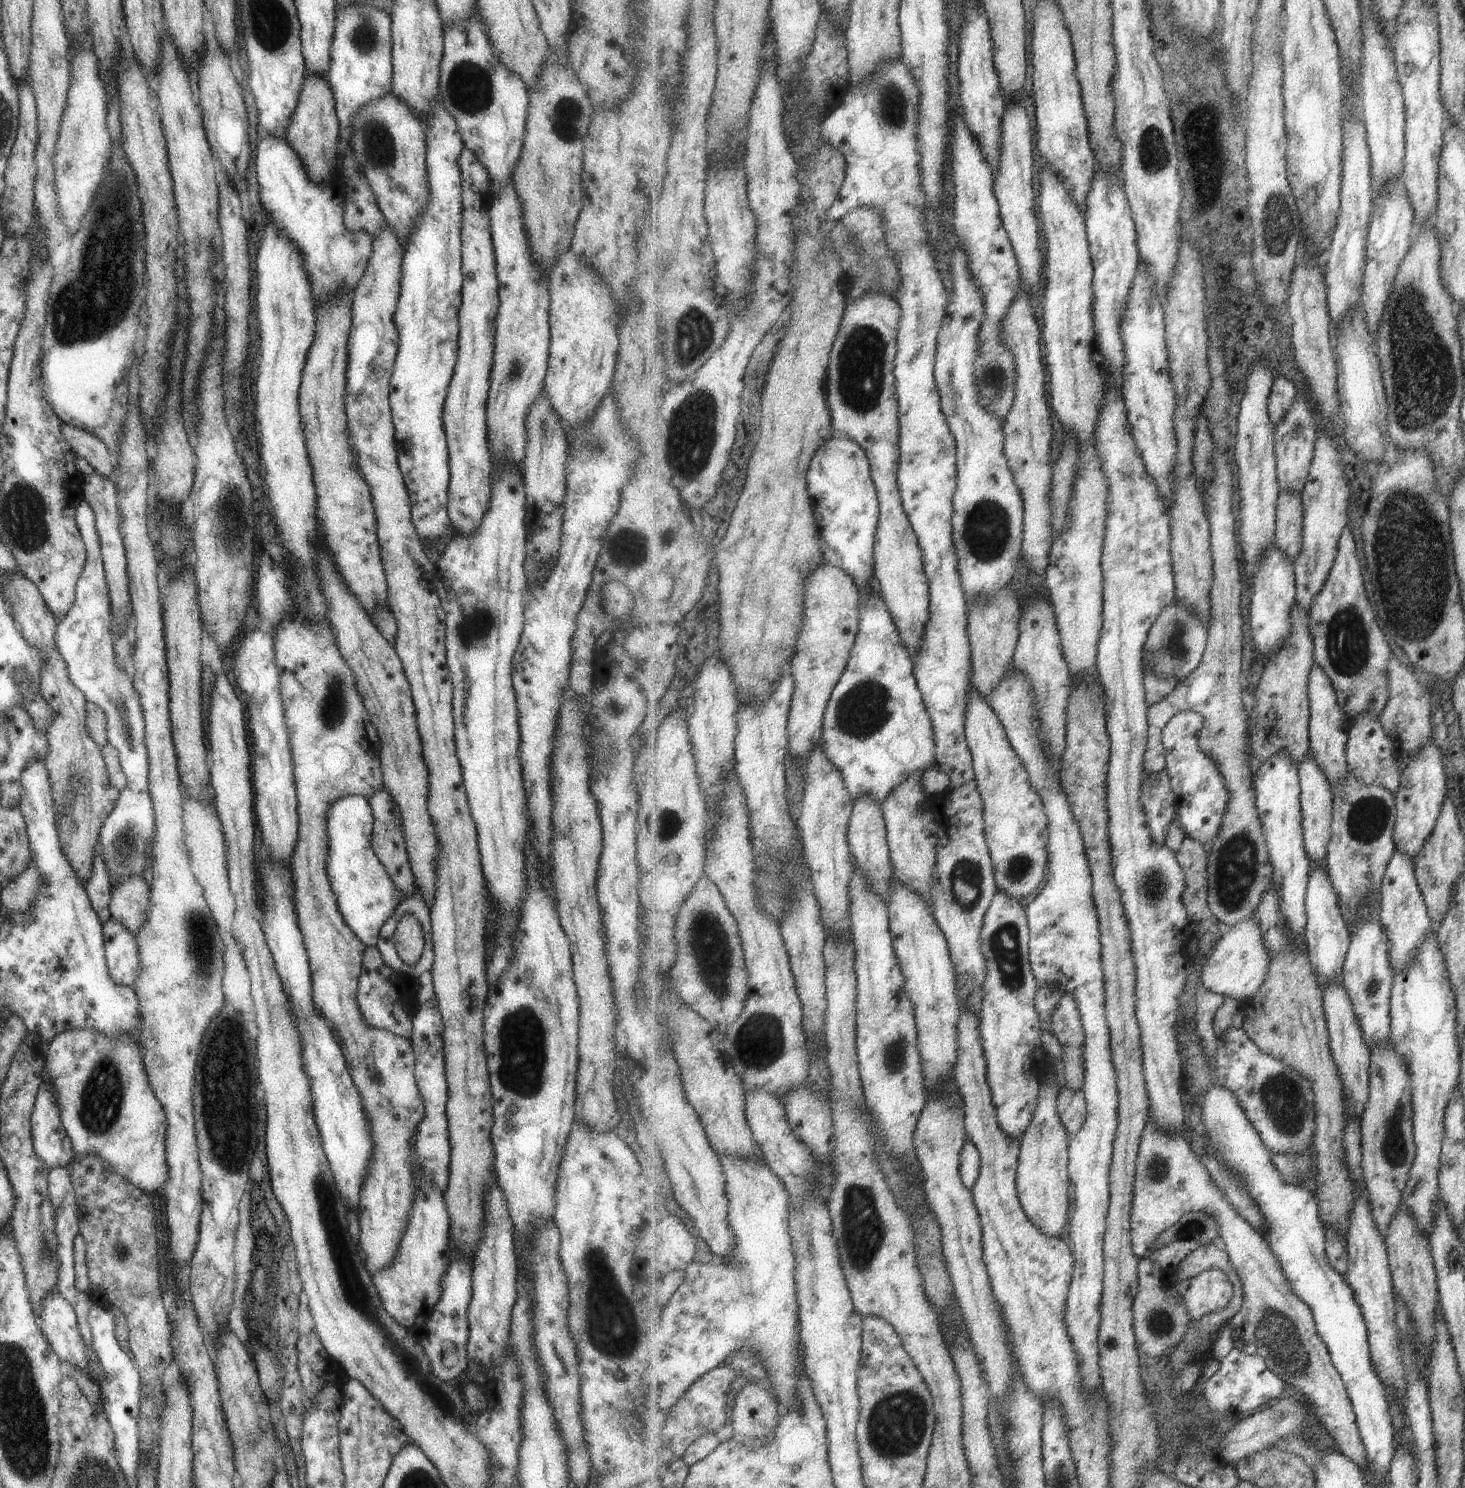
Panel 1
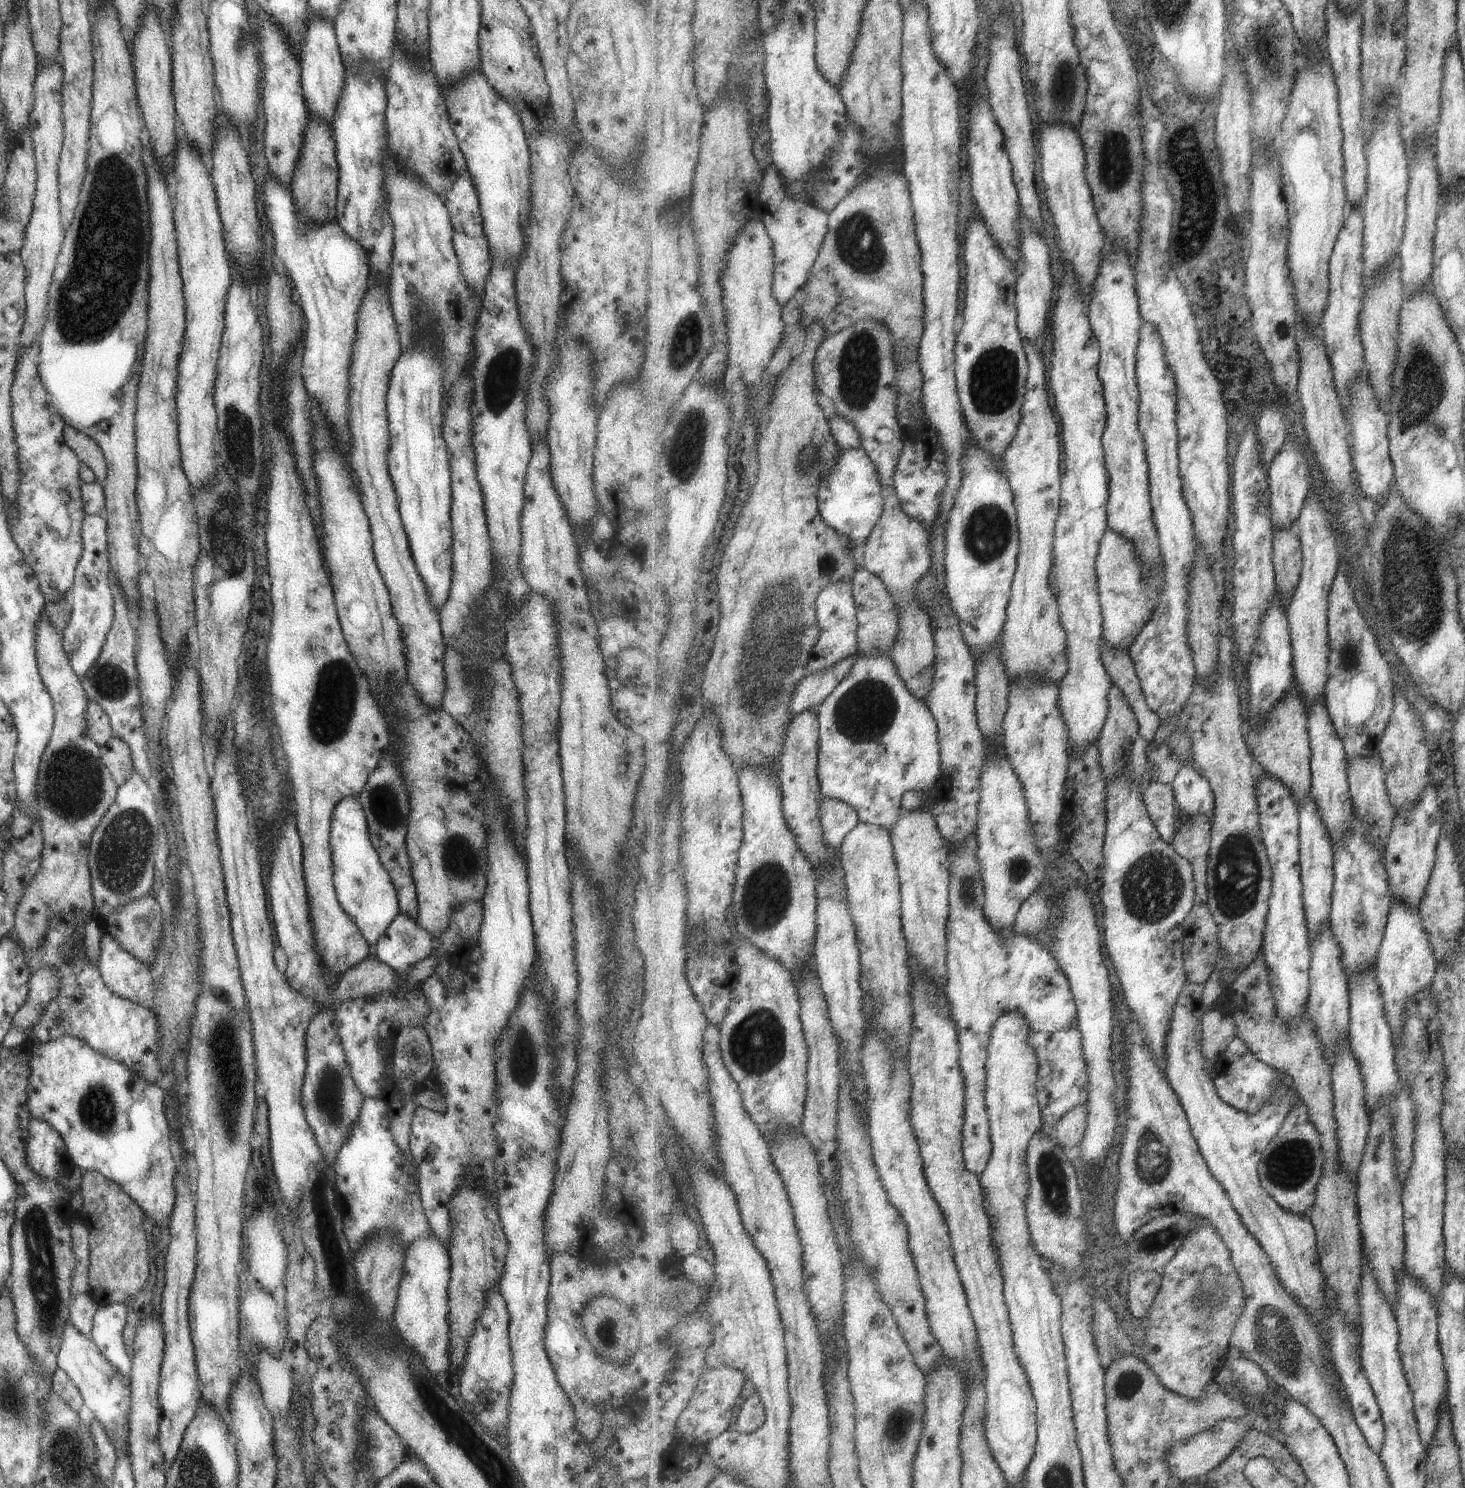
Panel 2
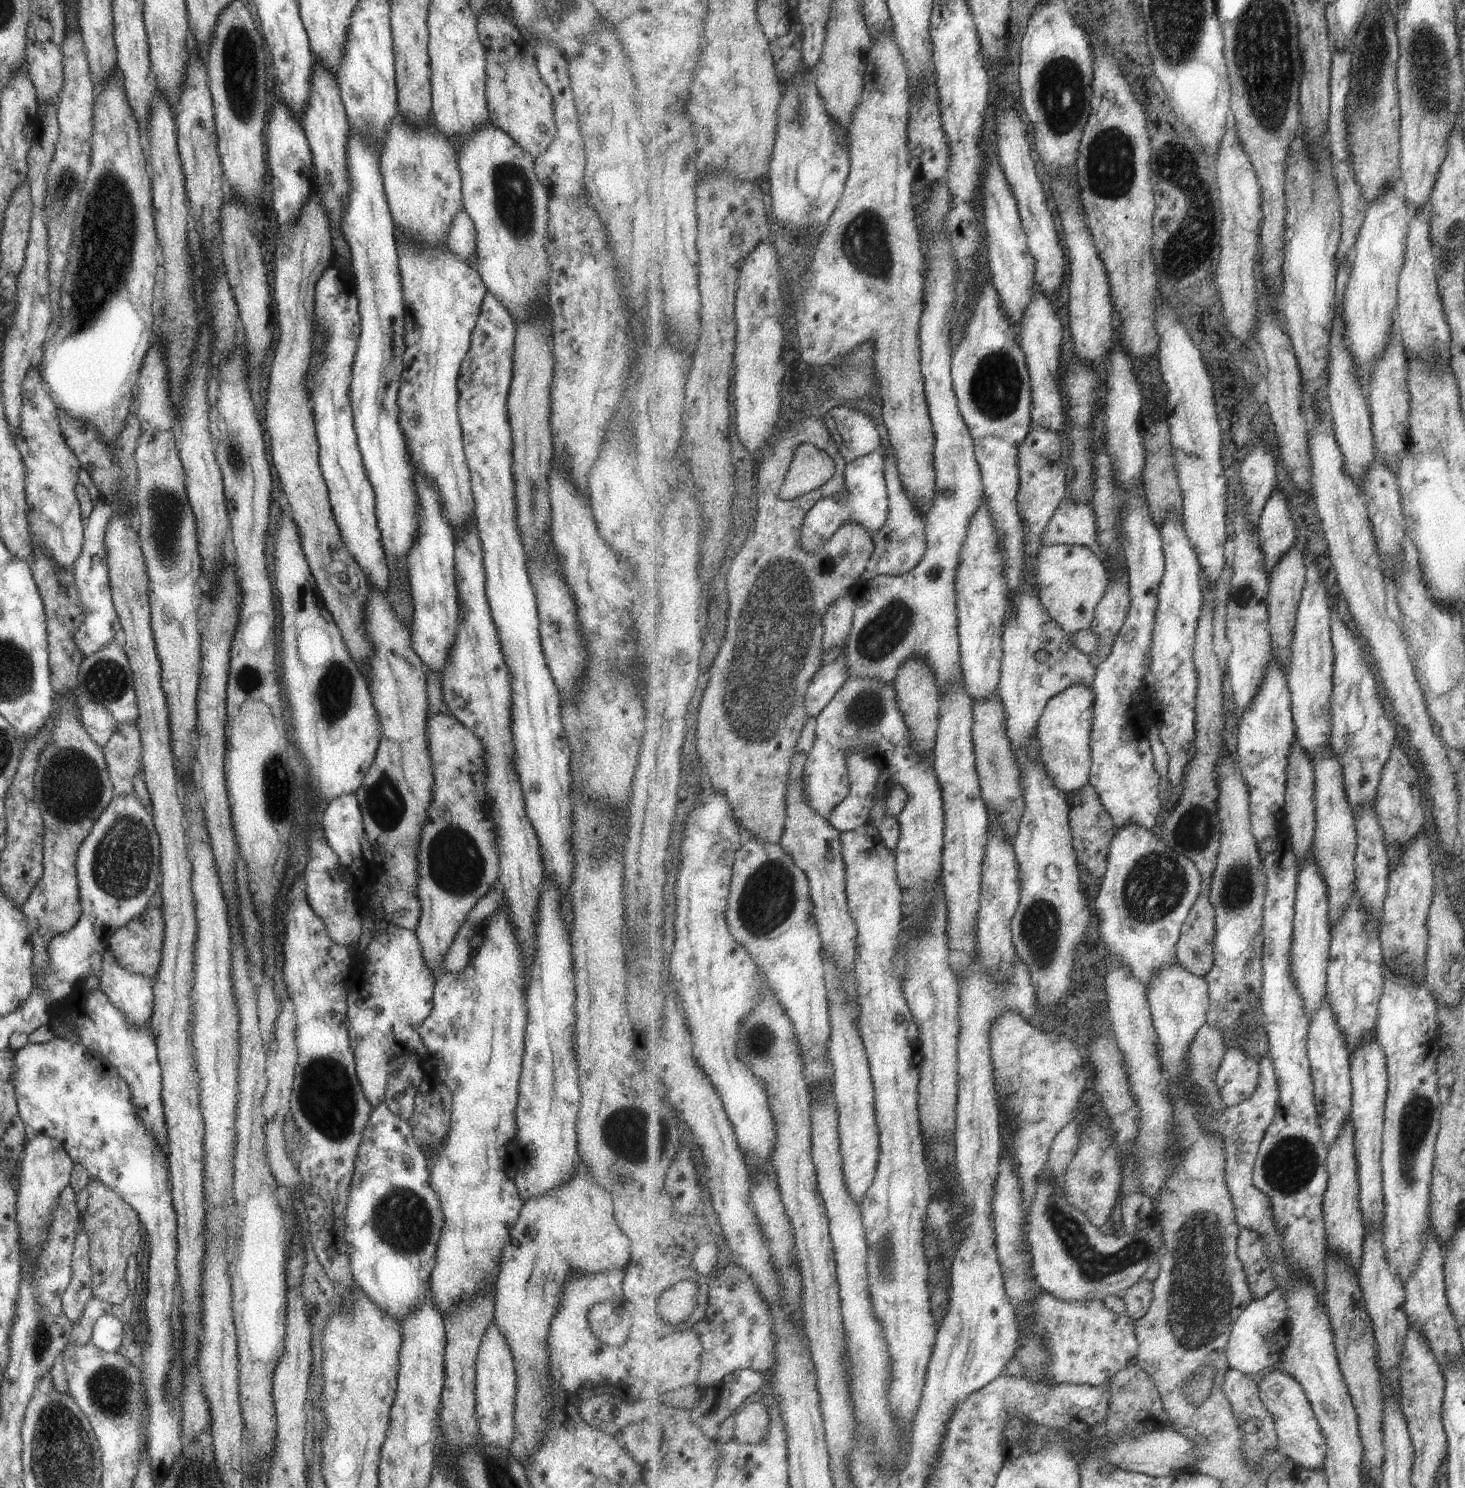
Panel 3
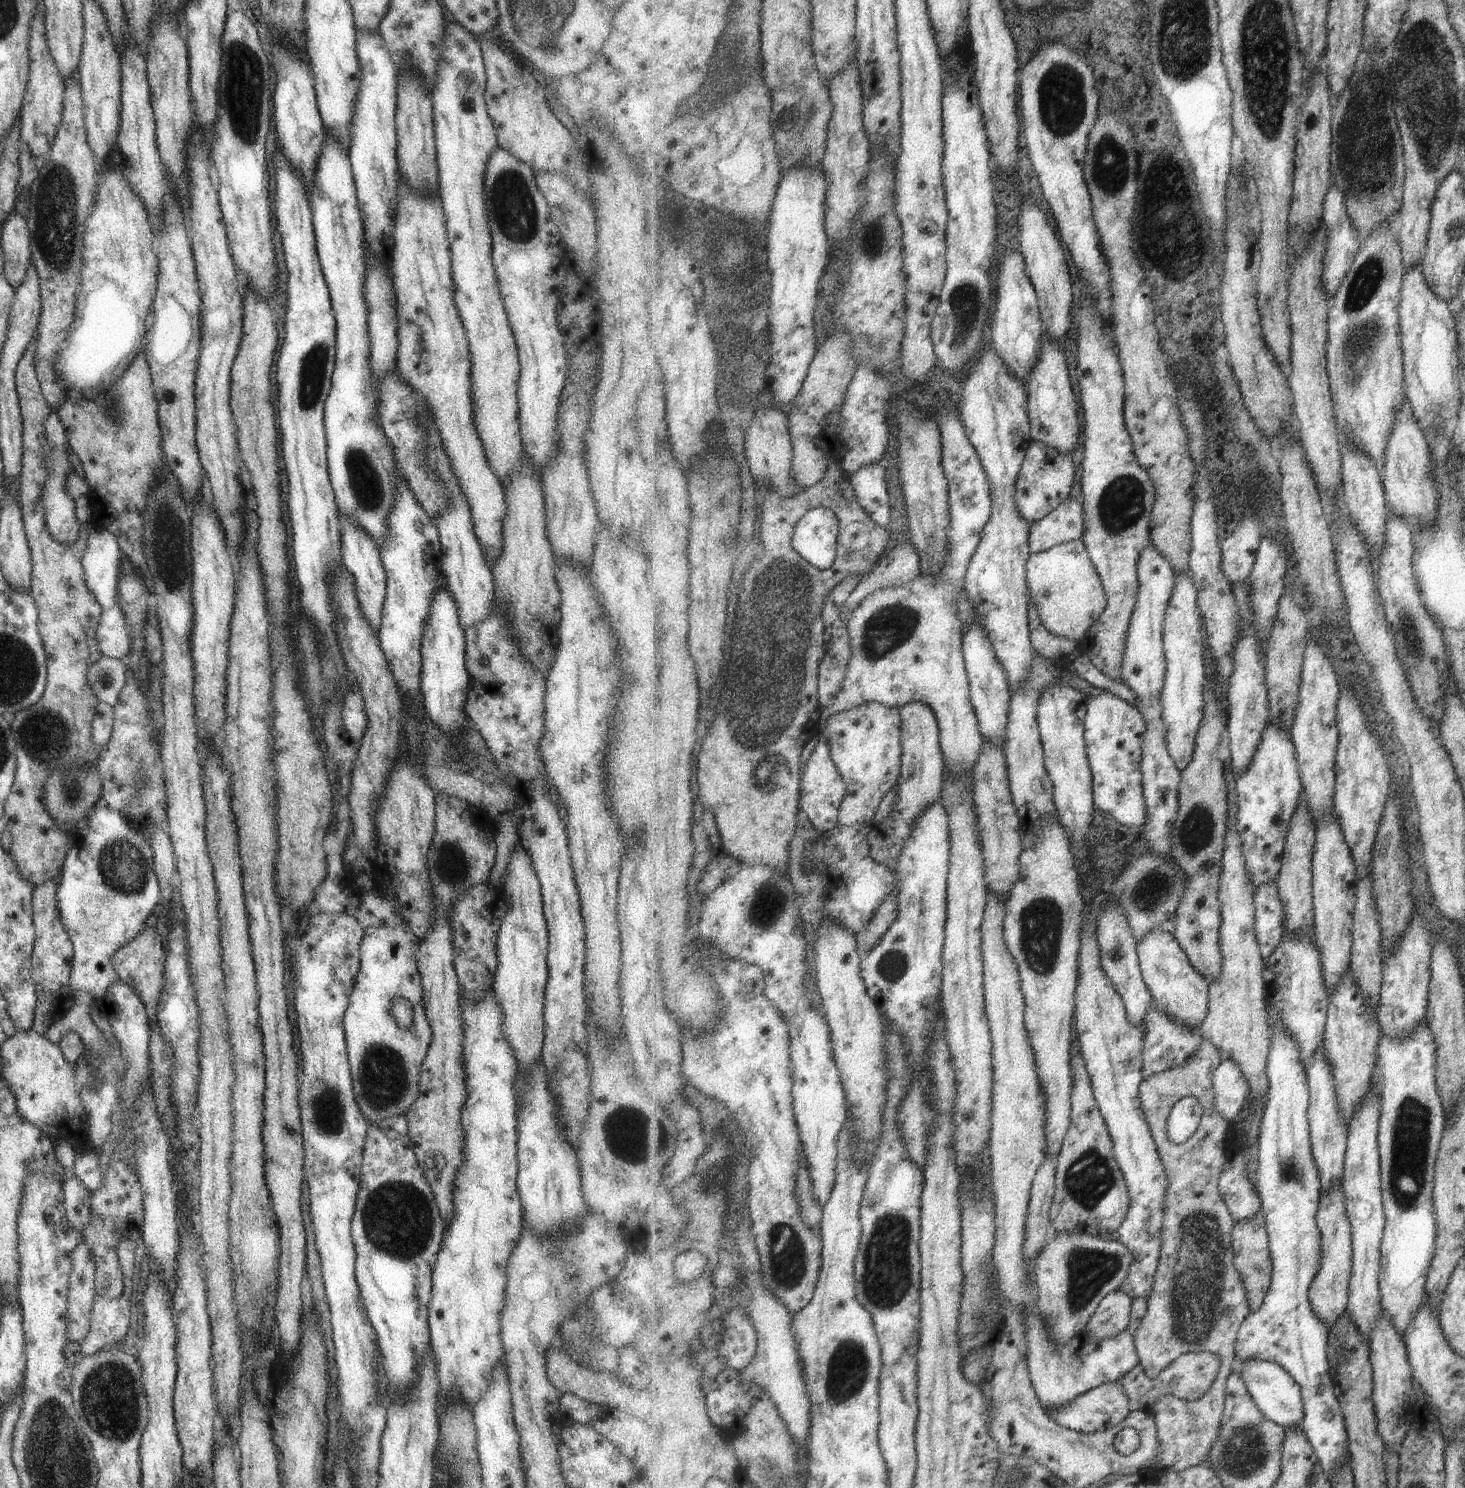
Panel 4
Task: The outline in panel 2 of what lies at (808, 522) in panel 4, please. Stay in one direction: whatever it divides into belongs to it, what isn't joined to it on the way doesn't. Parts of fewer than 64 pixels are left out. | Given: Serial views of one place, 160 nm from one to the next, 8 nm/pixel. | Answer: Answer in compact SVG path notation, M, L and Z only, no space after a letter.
M864 448L843 451L838 461L838 466L826 476L818 490L820 515L825 524L848 536L851 544L866 544L883 516L886 502L878 468Z

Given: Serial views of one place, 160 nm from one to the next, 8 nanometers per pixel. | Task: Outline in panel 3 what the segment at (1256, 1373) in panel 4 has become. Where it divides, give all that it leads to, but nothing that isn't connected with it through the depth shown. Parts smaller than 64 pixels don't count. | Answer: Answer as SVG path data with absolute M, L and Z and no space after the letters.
M1277 1368L1266 1374L1257 1384L1263 1404L1276 1420L1278 1449L1305 1468L1324 1470L1327 1441L1302 1384L1290 1373Z

